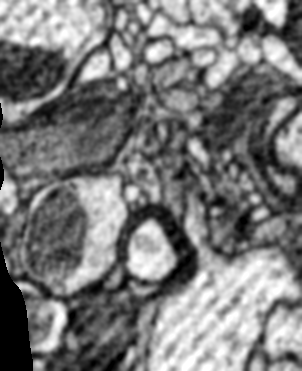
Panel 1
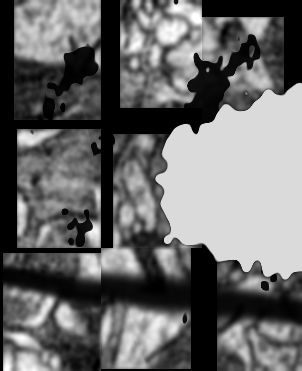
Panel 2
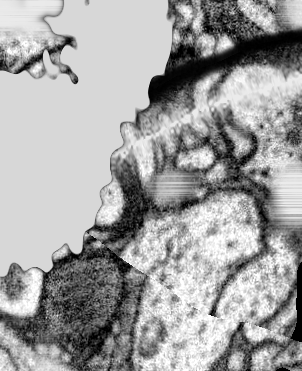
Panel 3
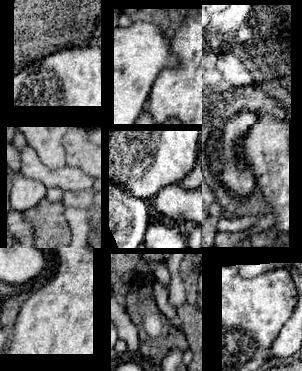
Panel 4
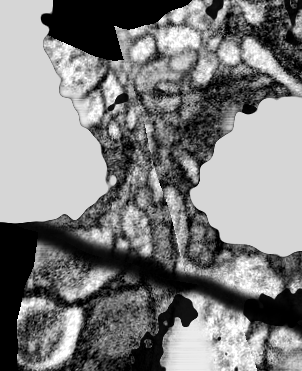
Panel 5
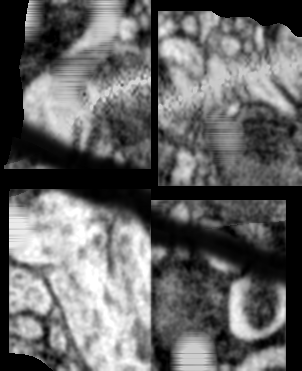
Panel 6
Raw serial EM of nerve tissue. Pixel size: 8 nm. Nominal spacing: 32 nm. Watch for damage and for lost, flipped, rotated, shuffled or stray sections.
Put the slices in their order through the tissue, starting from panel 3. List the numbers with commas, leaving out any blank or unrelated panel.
3, 6, 5, 1, 2, 4

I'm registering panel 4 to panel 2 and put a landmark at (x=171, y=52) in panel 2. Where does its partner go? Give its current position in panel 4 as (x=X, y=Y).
(x=29, y=213)

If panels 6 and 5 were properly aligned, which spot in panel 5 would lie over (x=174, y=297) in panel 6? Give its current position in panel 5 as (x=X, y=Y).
(x=136, y=311)

